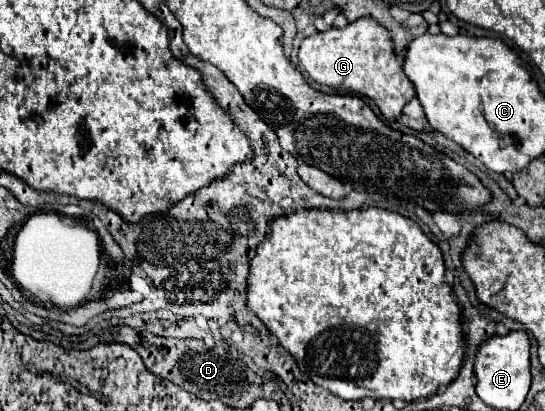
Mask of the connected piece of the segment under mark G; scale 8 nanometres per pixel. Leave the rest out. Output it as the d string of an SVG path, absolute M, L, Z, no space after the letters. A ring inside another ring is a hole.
M360 17L346 27L330 27L308 35L298 51L298 59L306 73L320 85L336 87L336 91L362 93L370 97L386 119L402 115L402 107L416 95L412 81L404 75L390 41L390 31L376 19Z

